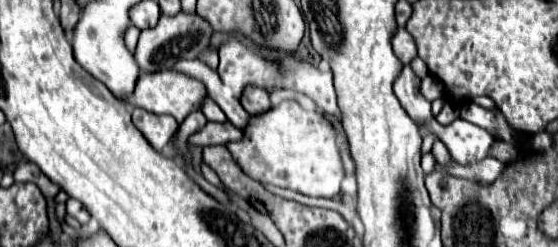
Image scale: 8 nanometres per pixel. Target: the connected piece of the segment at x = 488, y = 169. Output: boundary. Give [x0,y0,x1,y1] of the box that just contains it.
[475,159,505,183]

